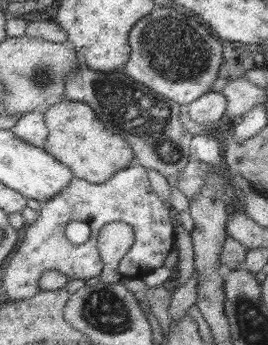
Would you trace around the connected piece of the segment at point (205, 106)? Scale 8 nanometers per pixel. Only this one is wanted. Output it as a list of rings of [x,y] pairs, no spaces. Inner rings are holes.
[[[209,91],[188,105],[190,118],[210,128],[226,124],[227,101],[223,93]]]

